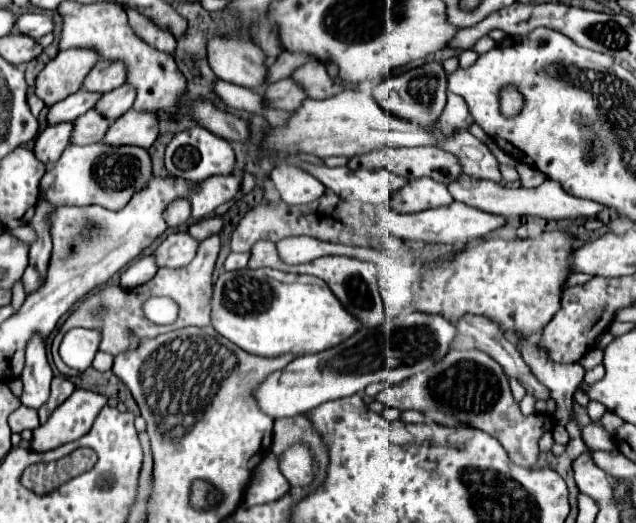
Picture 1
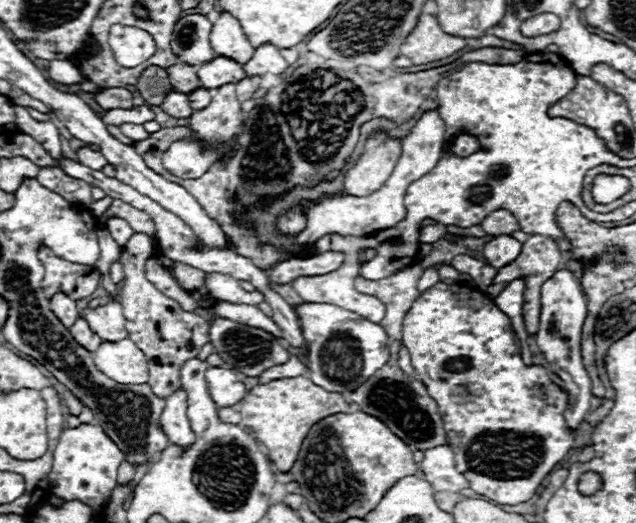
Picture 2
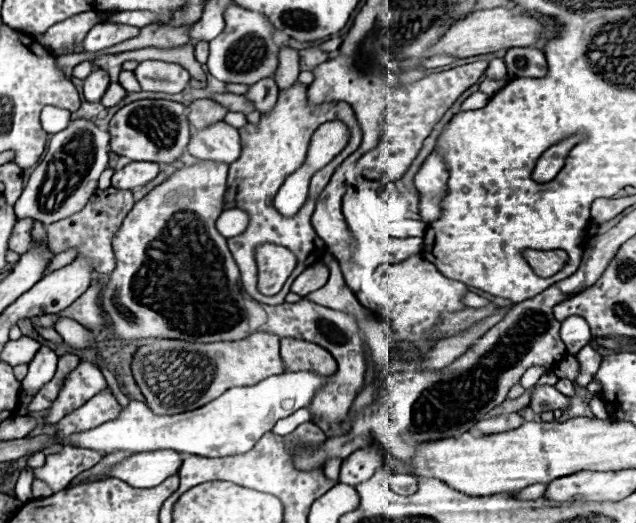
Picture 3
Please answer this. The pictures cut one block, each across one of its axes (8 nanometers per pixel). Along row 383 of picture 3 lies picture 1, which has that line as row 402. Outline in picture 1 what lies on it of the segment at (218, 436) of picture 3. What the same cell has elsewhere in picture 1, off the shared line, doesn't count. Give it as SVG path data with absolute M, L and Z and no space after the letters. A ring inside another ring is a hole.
M406 310L382 326L358 328L356 334L334 348L298 356L284 370L268 376L256 392L256 398L266 414L270 414L272 418L282 418L308 412L330 400L362 394L364 388L372 382L386 382L396 386L440 362L450 352L454 338L456 328L444 316Z

